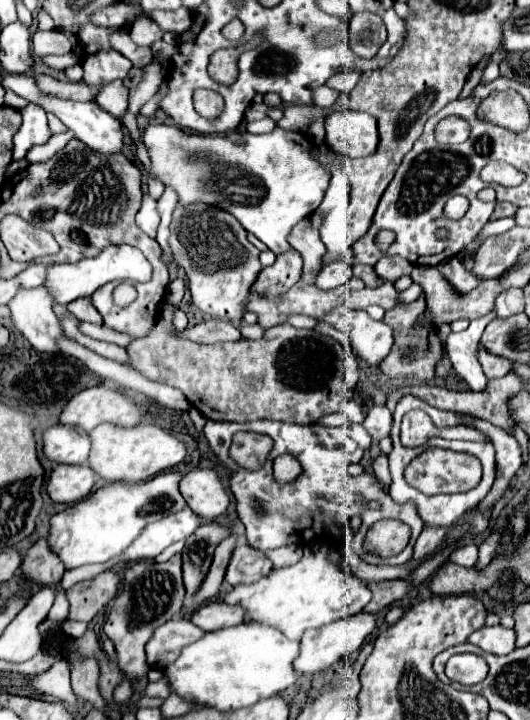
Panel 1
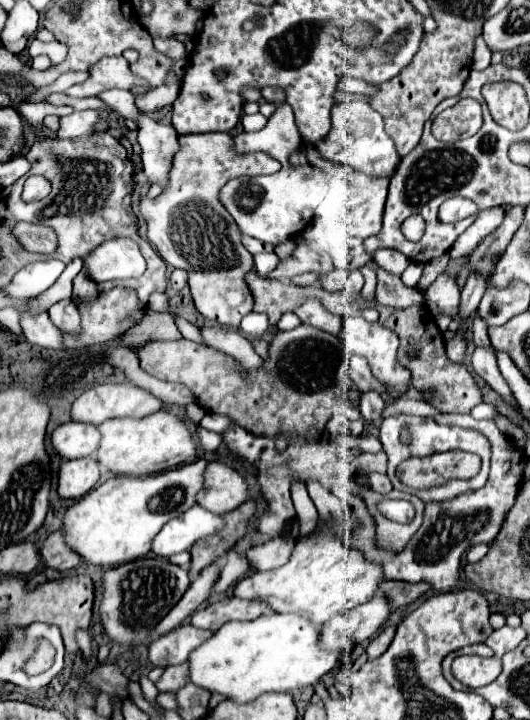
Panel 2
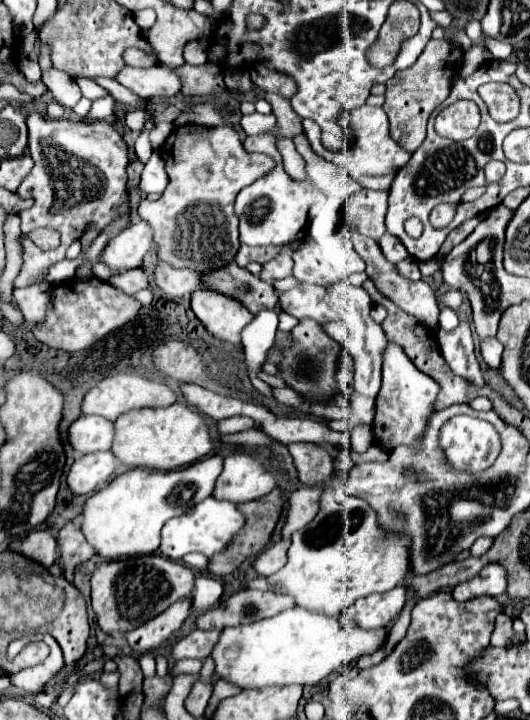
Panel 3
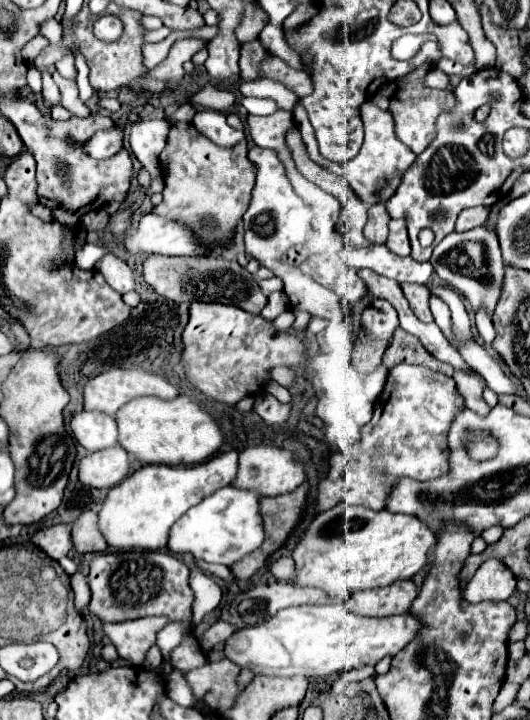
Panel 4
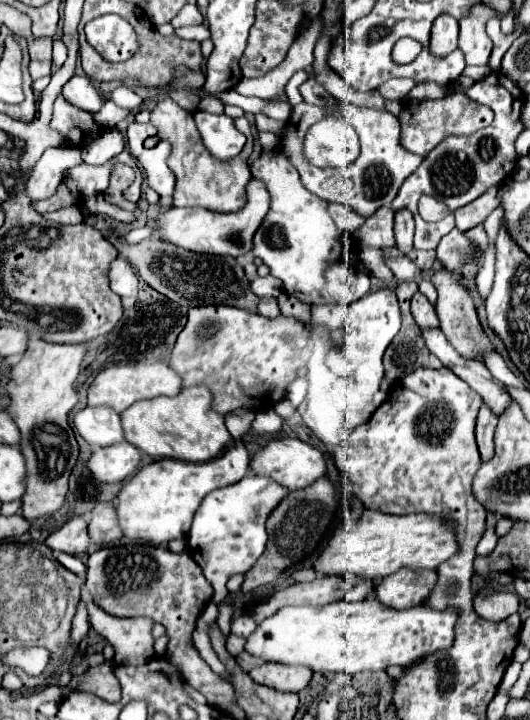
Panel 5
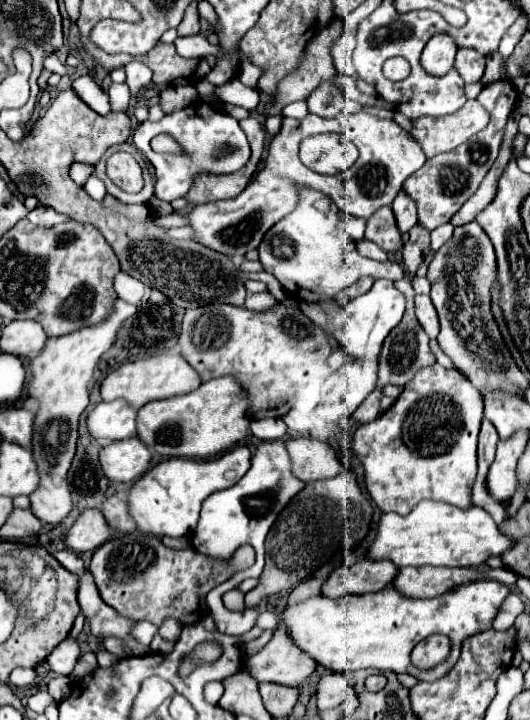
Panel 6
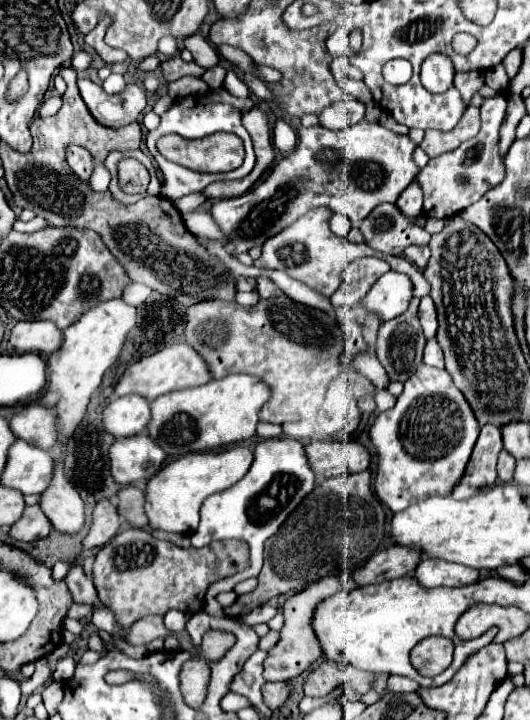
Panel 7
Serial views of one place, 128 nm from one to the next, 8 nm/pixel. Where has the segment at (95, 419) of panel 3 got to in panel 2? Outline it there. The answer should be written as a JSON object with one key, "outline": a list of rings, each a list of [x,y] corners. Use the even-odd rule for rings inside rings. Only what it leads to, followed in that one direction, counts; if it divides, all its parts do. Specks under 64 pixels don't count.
{"outline":[[[68,422],[52,432],[52,444],[58,450],[58,454],[66,460],[84,458],[98,450],[100,430],[96,424]]]}

